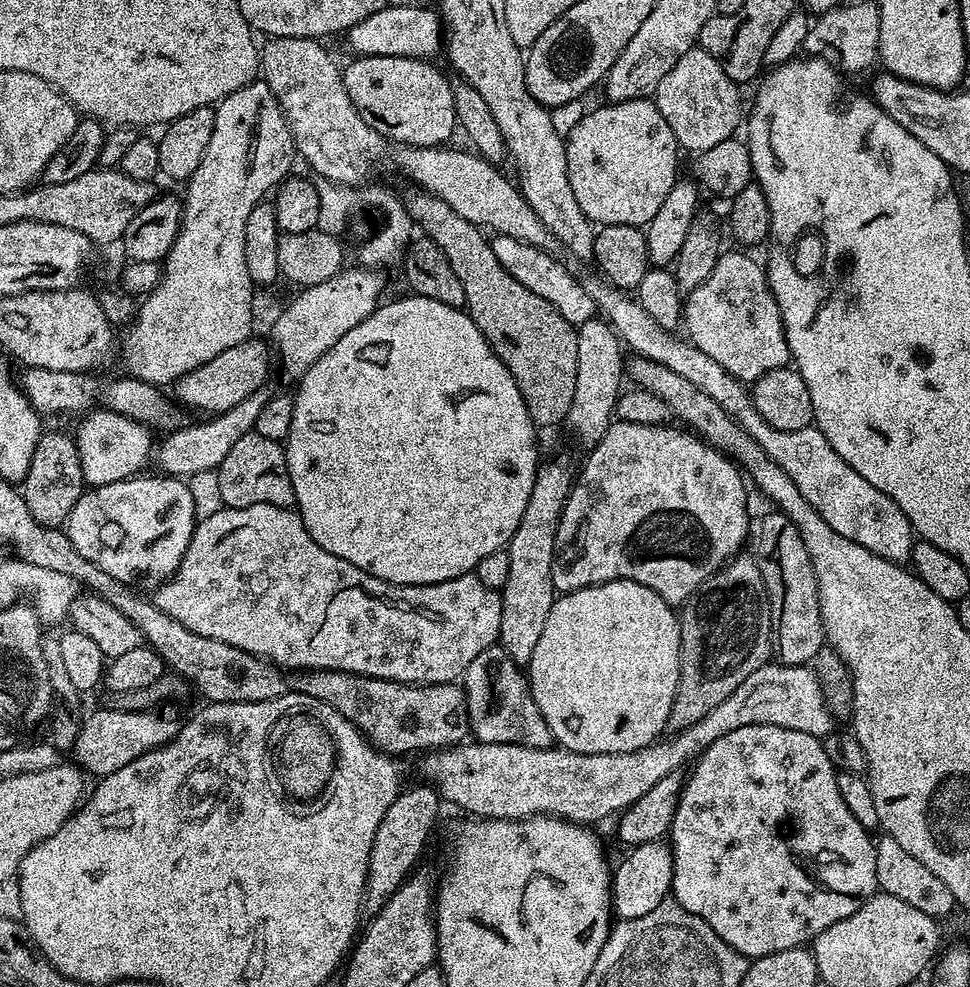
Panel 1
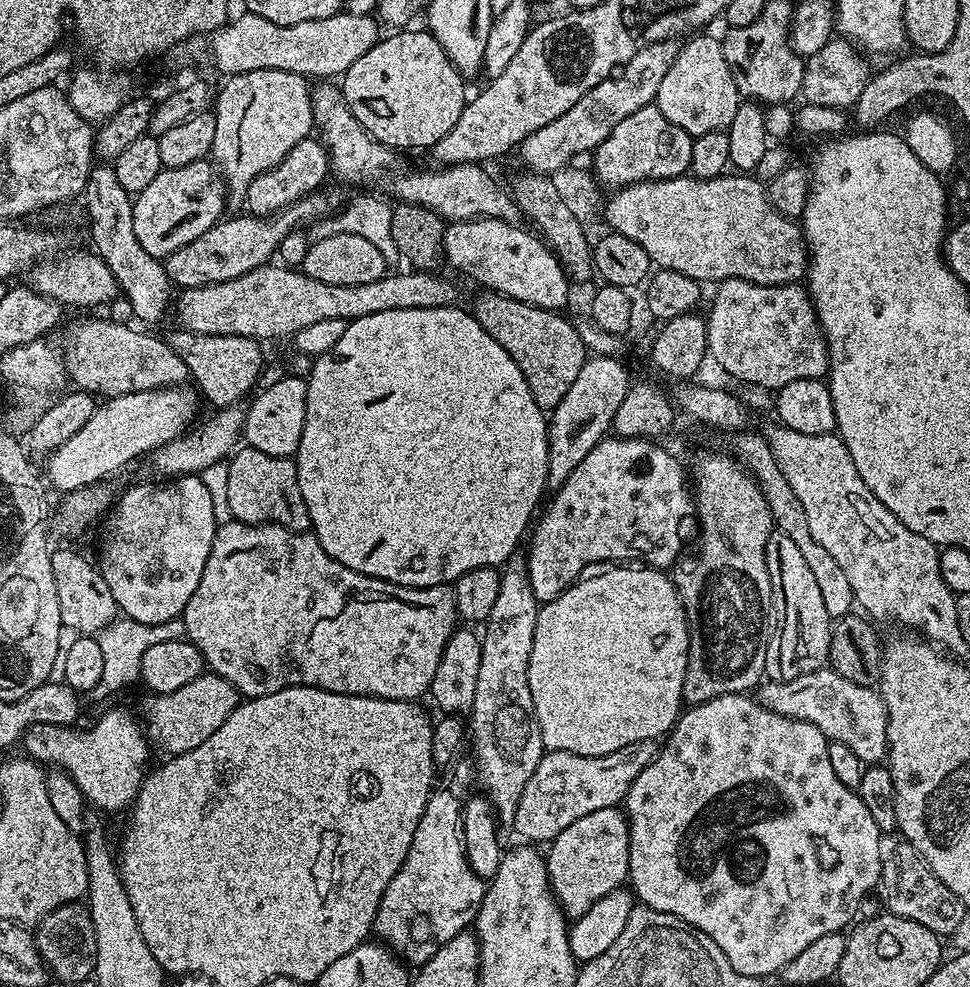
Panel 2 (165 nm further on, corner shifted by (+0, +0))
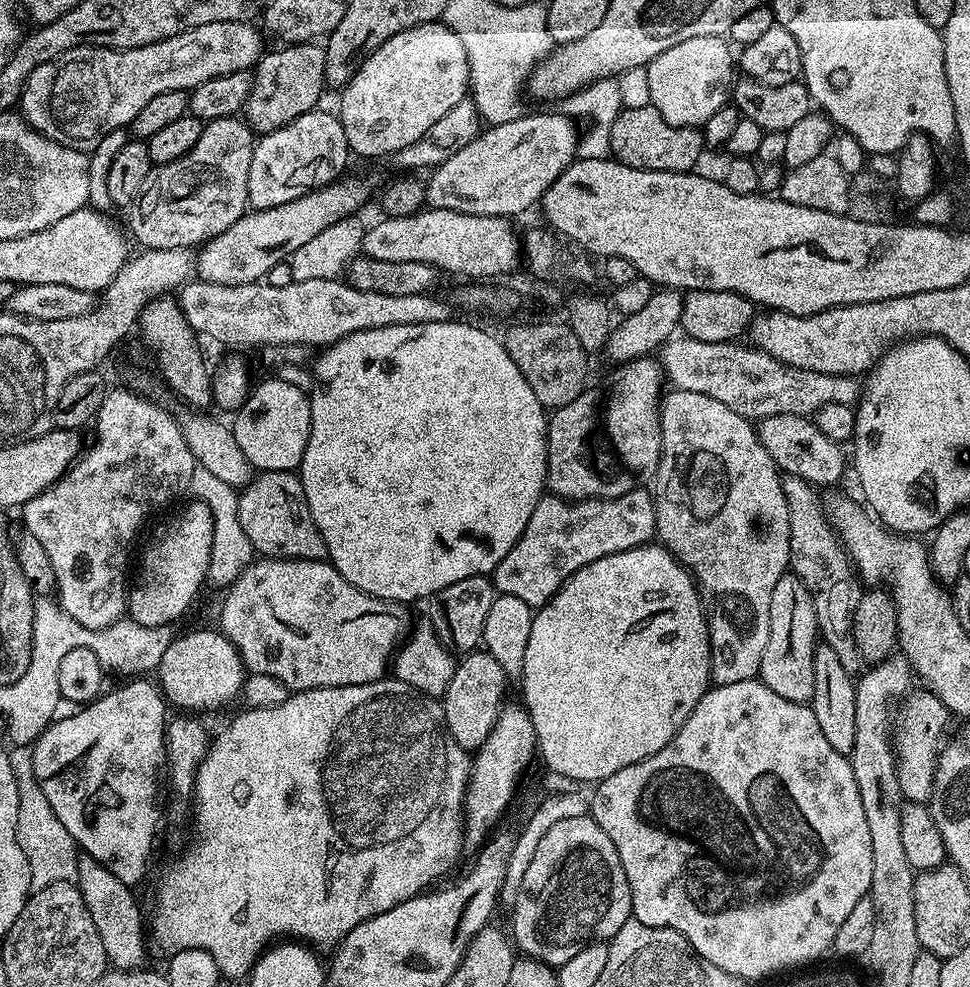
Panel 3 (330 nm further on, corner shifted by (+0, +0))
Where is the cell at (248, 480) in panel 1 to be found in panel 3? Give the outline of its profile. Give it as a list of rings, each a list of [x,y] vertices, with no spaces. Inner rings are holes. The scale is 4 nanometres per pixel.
[[[260,472],[253,475],[251,482],[244,485],[239,493],[239,498],[238,520],[242,522],[242,530],[246,530],[246,538],[250,538],[253,549],[261,557],[274,560],[322,560],[327,557],[326,542],[322,542],[318,526],[314,526],[310,518],[310,506],[296,472]]]

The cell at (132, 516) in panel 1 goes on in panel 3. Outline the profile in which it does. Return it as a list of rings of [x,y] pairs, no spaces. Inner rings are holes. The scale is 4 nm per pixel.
[[[193,499],[181,516],[168,520],[152,536],[140,560],[140,577],[135,577],[128,594],[127,615],[144,627],[175,625],[208,580],[210,546],[214,542],[214,518],[210,506]]]

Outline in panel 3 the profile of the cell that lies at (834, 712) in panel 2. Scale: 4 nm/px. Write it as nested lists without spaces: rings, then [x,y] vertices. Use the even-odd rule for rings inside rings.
[[[927,690],[919,691],[913,691],[899,705],[898,719],[894,724],[894,747],[900,789],[904,791],[905,801],[928,804],[932,799],[936,760],[950,736],[950,731],[948,732],[950,713],[948,707],[934,693]]]

